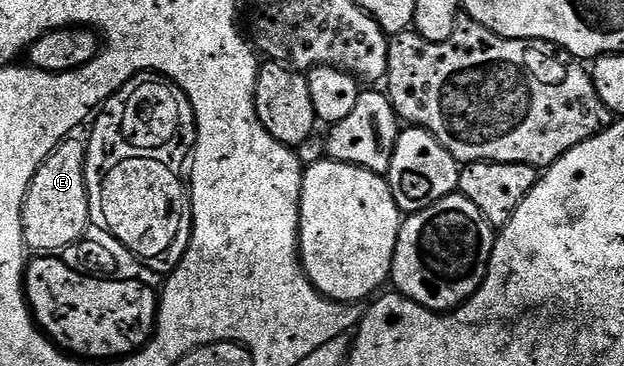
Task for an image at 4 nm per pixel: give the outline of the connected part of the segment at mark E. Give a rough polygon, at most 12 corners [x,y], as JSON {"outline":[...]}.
{"outline":[[81,141],[50,151],[21,211],[31,251],[87,237]]}

